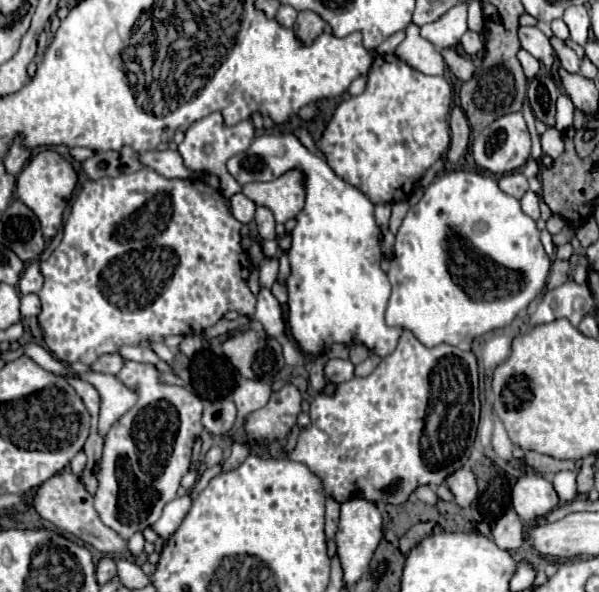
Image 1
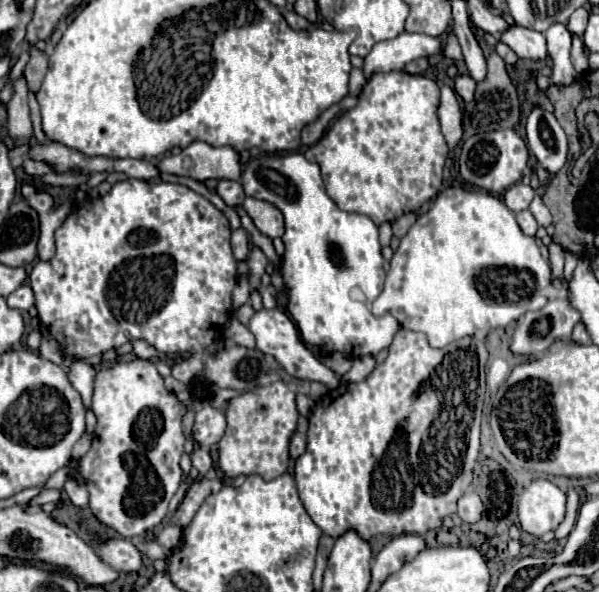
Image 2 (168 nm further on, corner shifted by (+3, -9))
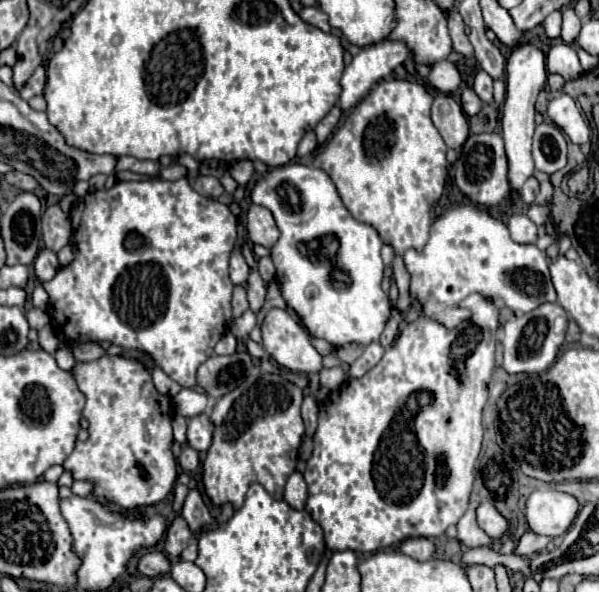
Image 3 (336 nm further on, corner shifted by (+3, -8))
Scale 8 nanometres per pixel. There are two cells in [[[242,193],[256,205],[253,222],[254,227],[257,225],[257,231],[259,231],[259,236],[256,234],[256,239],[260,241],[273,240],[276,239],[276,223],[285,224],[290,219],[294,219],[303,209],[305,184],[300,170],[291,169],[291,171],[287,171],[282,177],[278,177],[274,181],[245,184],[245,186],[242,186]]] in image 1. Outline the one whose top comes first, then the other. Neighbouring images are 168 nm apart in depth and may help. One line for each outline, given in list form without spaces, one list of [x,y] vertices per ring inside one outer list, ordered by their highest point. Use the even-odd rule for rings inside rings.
[[[291,169],[274,181],[245,184],[242,193],[256,206],[270,209],[276,223],[285,224],[303,209],[305,184],[300,170]]]
[[[256,206],[253,225],[254,227],[257,225],[257,231],[259,231],[259,236],[256,234],[256,239],[260,241],[276,239],[275,216],[267,207]]]

